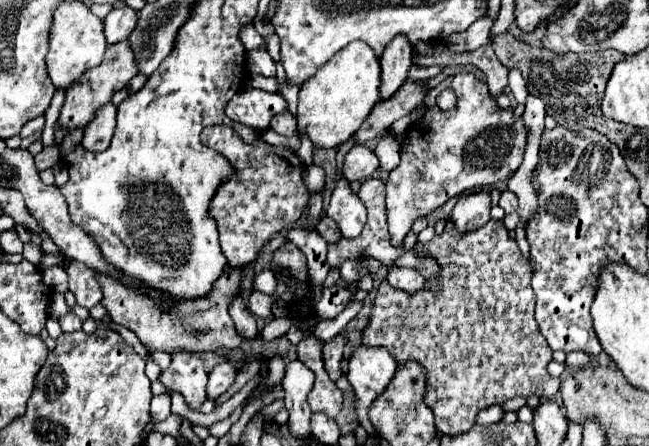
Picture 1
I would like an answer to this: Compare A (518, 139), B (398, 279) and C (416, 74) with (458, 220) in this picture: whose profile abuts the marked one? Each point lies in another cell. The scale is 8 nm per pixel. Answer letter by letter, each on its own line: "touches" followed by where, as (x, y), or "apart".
A: touches (473, 190)
B: apart
C: apart

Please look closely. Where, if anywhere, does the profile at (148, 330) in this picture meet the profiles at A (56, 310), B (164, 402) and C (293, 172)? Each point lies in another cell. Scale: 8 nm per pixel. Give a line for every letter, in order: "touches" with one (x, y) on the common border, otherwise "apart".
A: apart
B: apart
C: touches (235, 266)

